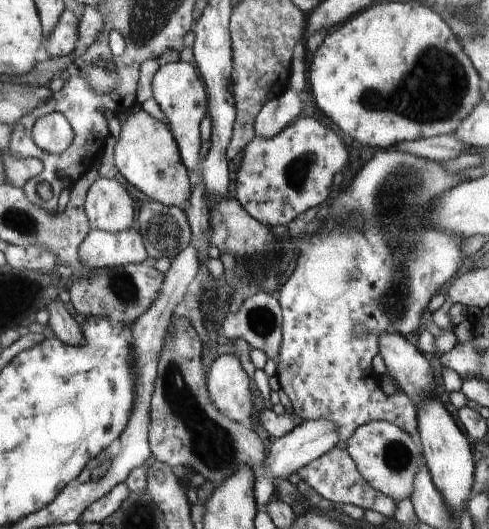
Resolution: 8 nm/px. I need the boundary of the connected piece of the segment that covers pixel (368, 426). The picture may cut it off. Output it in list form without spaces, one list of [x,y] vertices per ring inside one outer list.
[[[372,421],[360,426],[344,444],[344,448],[355,462],[361,477],[373,489],[395,501],[411,497],[413,479],[416,479],[417,471],[424,461],[424,451],[419,439],[416,440],[409,432],[397,427],[397,424]]]

